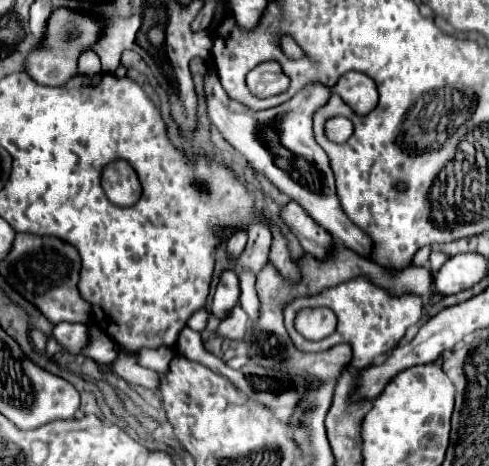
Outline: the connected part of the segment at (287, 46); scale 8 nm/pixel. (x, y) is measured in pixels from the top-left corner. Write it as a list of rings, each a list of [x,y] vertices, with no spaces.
[[[285,37],[285,39],[283,39],[281,47],[283,47],[285,55],[289,55],[291,59],[299,59],[299,57],[303,57],[303,51],[299,49],[299,45],[297,45],[293,39],[289,39],[289,37]]]

